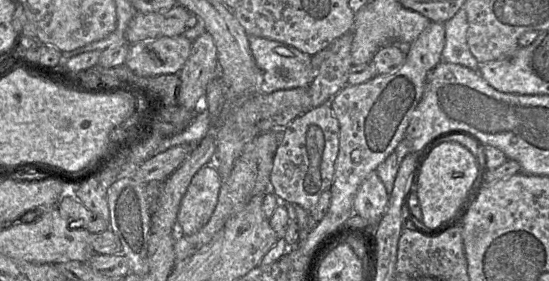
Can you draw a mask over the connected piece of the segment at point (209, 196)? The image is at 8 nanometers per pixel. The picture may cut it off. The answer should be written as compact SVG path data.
M213 165L202 167L183 196L177 215L177 230L182 235L198 232L210 219L219 196L221 176Z

